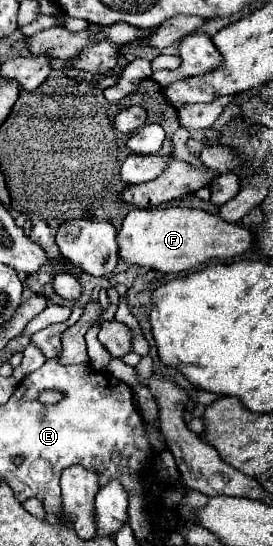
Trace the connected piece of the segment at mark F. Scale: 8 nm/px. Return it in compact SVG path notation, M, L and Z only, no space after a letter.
M134 207L118 233L120 257L130 265L150 267L162 273L182 273L214 257L236 257L254 247L254 235L240 223L228 223L220 215L180 207Z

